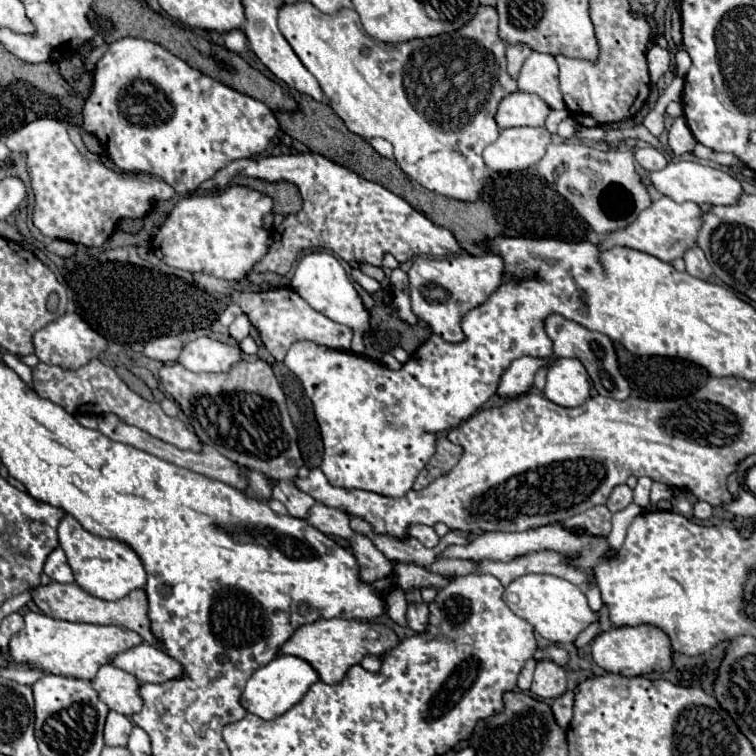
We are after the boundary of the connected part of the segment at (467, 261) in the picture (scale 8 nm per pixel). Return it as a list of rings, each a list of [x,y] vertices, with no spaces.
[[[461,253],[451,259],[429,259],[417,257],[409,269],[409,297],[413,313],[425,321],[433,333],[441,335],[445,341],[457,343],[463,339],[461,333],[461,317],[487,301],[487,297],[505,281],[503,261],[499,255],[483,255],[473,257],[469,253]]]

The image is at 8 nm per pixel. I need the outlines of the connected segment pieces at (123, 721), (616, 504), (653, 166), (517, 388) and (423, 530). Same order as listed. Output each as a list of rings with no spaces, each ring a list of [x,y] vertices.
[[[109,711],[107,723],[105,723],[105,745],[111,745],[111,747],[127,745],[131,729],[133,729],[133,721],[129,717],[117,711]]]
[[[617,485],[611,493],[611,497],[607,499],[607,509],[611,513],[617,513],[617,511],[625,509],[631,501],[633,501],[633,491],[627,485]]]
[[[653,147],[645,149],[635,149],[635,161],[645,169],[645,171],[657,171],[667,165],[667,159]]]
[[[521,357],[509,365],[509,369],[501,375],[501,383],[497,393],[499,395],[509,395],[509,397],[519,397],[523,395],[531,385],[535,371],[547,365],[547,359],[537,359],[537,357]]]
[[[413,525],[413,529],[409,529],[411,537],[419,539],[425,547],[435,547],[439,543],[439,535],[435,533],[433,527],[427,527],[427,525]]]

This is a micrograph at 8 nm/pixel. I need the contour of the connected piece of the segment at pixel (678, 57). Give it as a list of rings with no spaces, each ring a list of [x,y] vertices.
[[[679,50],[675,54],[675,65],[677,69],[677,76],[681,78],[685,78],[688,70],[692,65],[691,58],[689,54],[684,50]]]

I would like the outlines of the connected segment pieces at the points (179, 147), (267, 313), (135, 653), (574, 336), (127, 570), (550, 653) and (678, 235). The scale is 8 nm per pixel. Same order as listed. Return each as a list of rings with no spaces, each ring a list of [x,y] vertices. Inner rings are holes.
[[[123,37],[111,43],[109,51],[99,59],[93,91],[81,109],[81,119],[81,131],[95,135],[121,171],[159,177],[179,195],[195,193],[203,181],[211,179],[231,161],[257,157],[279,131],[279,123],[265,103],[189,67],[165,47],[137,37]]]
[[[277,287],[277,289],[267,289],[267,291],[257,291],[249,293],[243,291],[235,297],[237,305],[241,311],[249,317],[251,325],[257,327],[263,345],[267,351],[277,359],[283,361],[289,347],[293,341],[313,341],[317,345],[325,345],[329,349],[337,351],[349,351],[351,349],[351,339],[353,339],[353,329],[341,323],[331,321],[329,317],[321,315],[315,311],[303,297],[299,297],[291,287]]]
[[[141,643],[113,659],[113,665],[133,673],[141,683],[163,683],[171,679],[181,679],[185,669],[179,661],[169,657],[161,647]]]
[[[551,315],[545,321],[545,331],[547,335],[553,339],[553,351],[557,357],[575,357],[579,359],[585,367],[587,373],[597,389],[599,395],[603,397],[613,397],[613,399],[627,399],[631,395],[631,385],[629,381],[619,373],[619,361],[617,361],[617,353],[613,349],[613,343],[607,335],[603,333],[593,333],[585,327],[581,327],[575,321],[565,319],[563,315]]]
[[[65,515],[57,531],[59,531],[59,545],[65,549],[65,555],[75,575],[75,583],[81,585],[93,597],[99,597],[105,601],[117,601],[129,595],[133,589],[145,587],[147,583],[145,567],[139,555],[127,543],[117,539],[105,539],[85,531],[73,515]]]
[[[549,647],[549,649],[545,649],[545,651],[537,649],[535,659],[551,659],[551,661],[555,661],[555,663],[559,663],[559,665],[565,665],[569,657],[567,657],[567,651],[559,649],[559,647]]]
[[[663,196],[651,208],[645,209],[645,213],[641,213],[641,217],[637,217],[637,221],[633,221],[633,225],[627,225],[623,231],[607,235],[605,241],[599,245],[603,249],[609,249],[613,245],[625,245],[625,247],[655,255],[657,259],[669,263],[677,257],[683,257],[683,253],[685,253],[685,249],[689,249],[689,245],[695,245],[697,231],[701,227],[699,215],[701,215],[701,209],[696,203],[680,204]]]

